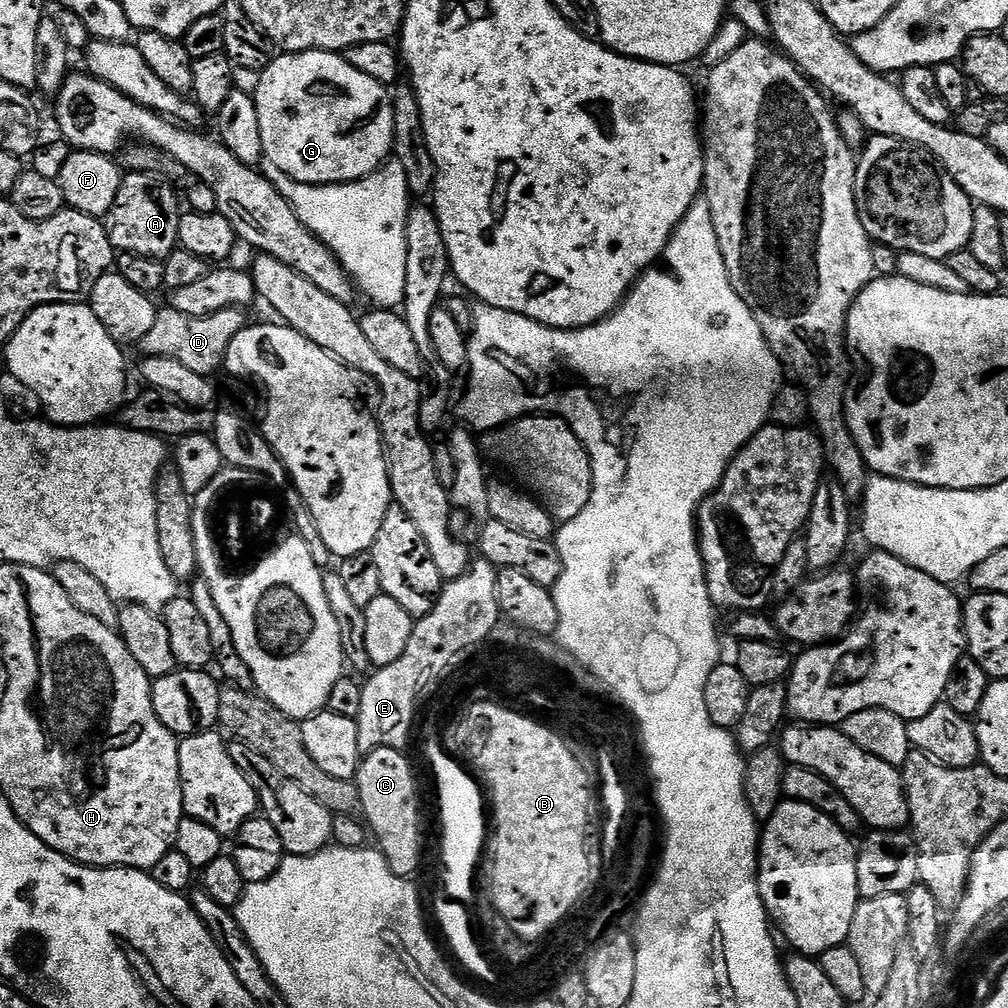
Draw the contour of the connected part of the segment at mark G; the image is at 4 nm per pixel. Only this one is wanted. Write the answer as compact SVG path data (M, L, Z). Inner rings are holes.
M289 52L280 54L272 61L272 65L259 73L260 80L254 87L256 105L258 106L258 126L262 126L262 146L264 147L264 160L269 164L278 166L282 174L290 174L300 184L348 184L352 180L360 180L375 172L393 155L392 139L394 138L394 110L389 89L383 84L374 82L362 70L354 70L350 62L338 52Z

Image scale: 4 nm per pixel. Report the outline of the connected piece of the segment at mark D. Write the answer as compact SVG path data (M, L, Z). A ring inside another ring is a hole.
M171 306L159 309L154 318L154 326L146 333L138 345L145 357L174 358L174 362L182 362L182 366L190 366L194 374L211 377L212 372L222 368L224 356L228 353L230 342L246 326L243 311L240 308L223 308L209 316L191 316L174 310Z

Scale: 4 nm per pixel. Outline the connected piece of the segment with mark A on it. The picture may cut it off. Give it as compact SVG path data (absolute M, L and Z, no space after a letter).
M129 172L121 179L114 206L102 223L108 232L113 249L117 253L142 254L155 260L163 260L179 245L178 226L182 215L182 200L177 189L166 180L150 174Z

